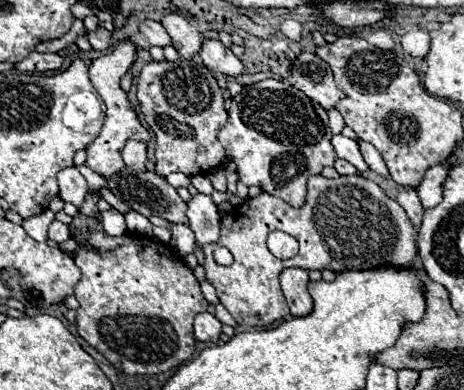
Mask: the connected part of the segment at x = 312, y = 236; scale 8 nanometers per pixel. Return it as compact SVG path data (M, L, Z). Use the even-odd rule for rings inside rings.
M312 175L308 179L308 197L306 203L300 209L290 207L282 199L260 193L254 199L248 199L246 203L230 209L222 217L222 233L218 243L206 245L204 247L206 255L206 281L214 285L216 295L220 303L228 309L228 313L236 319L238 325L244 327L268 327L276 321L282 321L290 315L286 299L282 295L280 287L280 273L286 267L300 267L306 271L324 271L330 269L334 273L342 271L366 271L366 269L378 269L378 267L394 267L394 269L412 269L414 261L418 257L418 247L416 247L416 227L410 223L406 217L406 211L390 199L374 181L362 177L362 175L352 175L352 177L336 177L336 179L326 179L322 175ZM270 231L284 231L292 235L300 243L300 251L292 259L276 259L268 247L266 247L266 237ZM226 247L234 261L228 267L220 267L214 261L214 249Z

